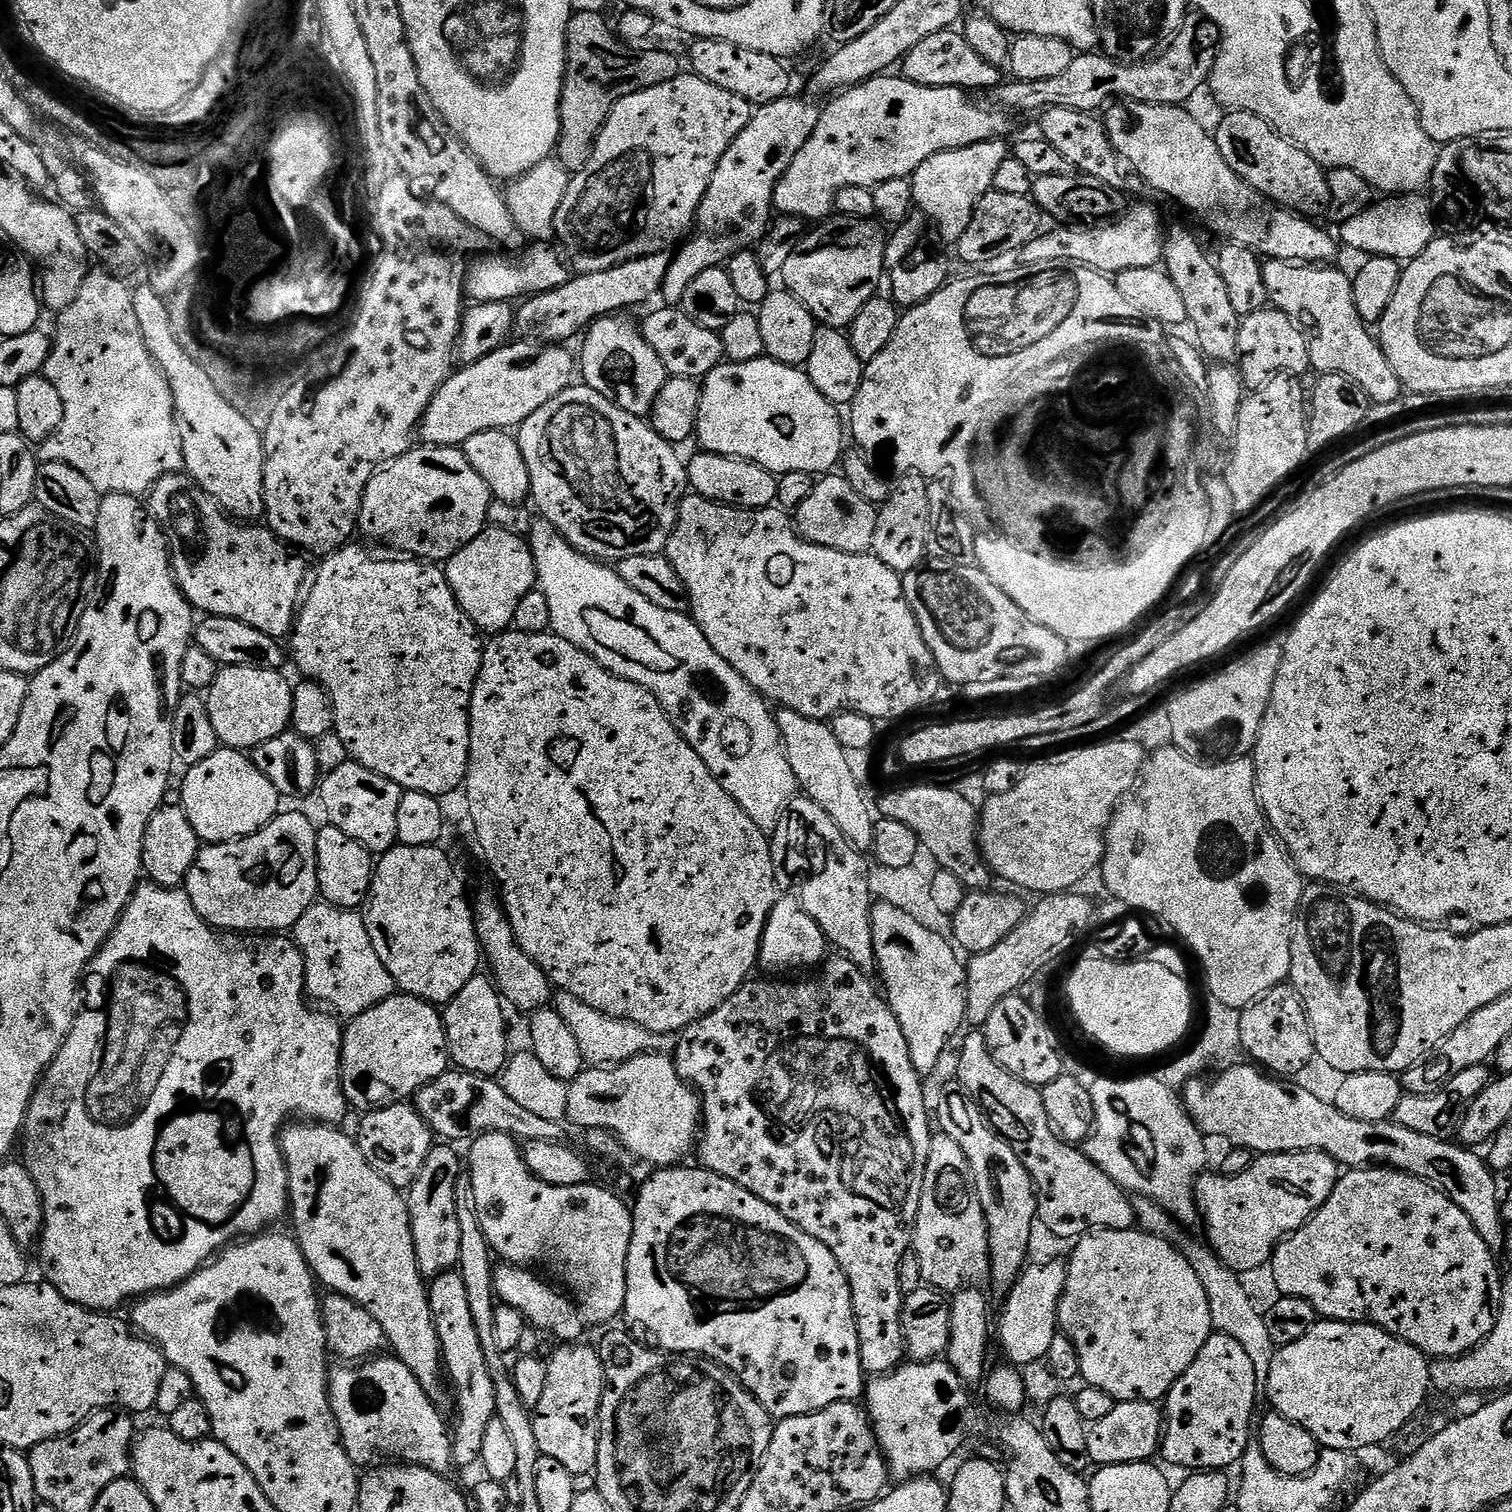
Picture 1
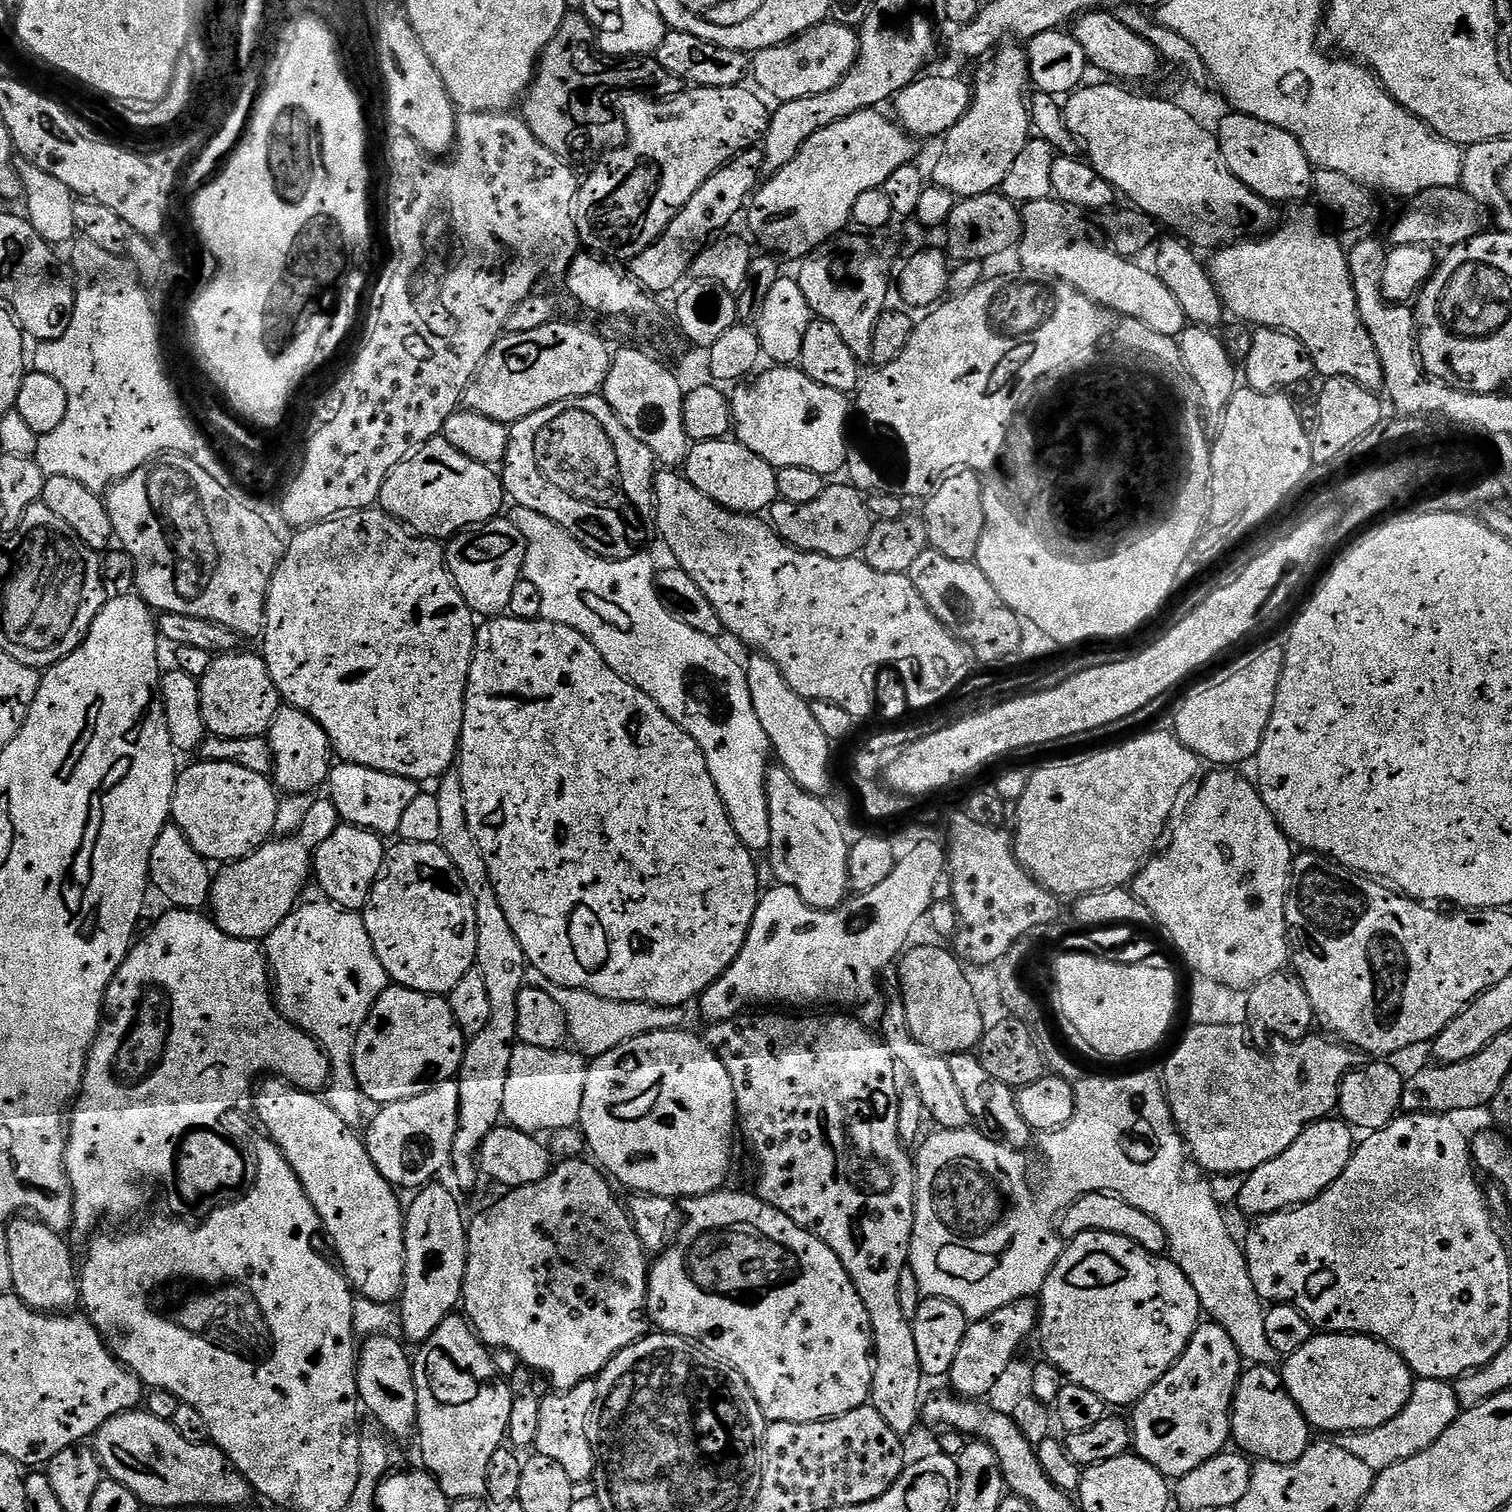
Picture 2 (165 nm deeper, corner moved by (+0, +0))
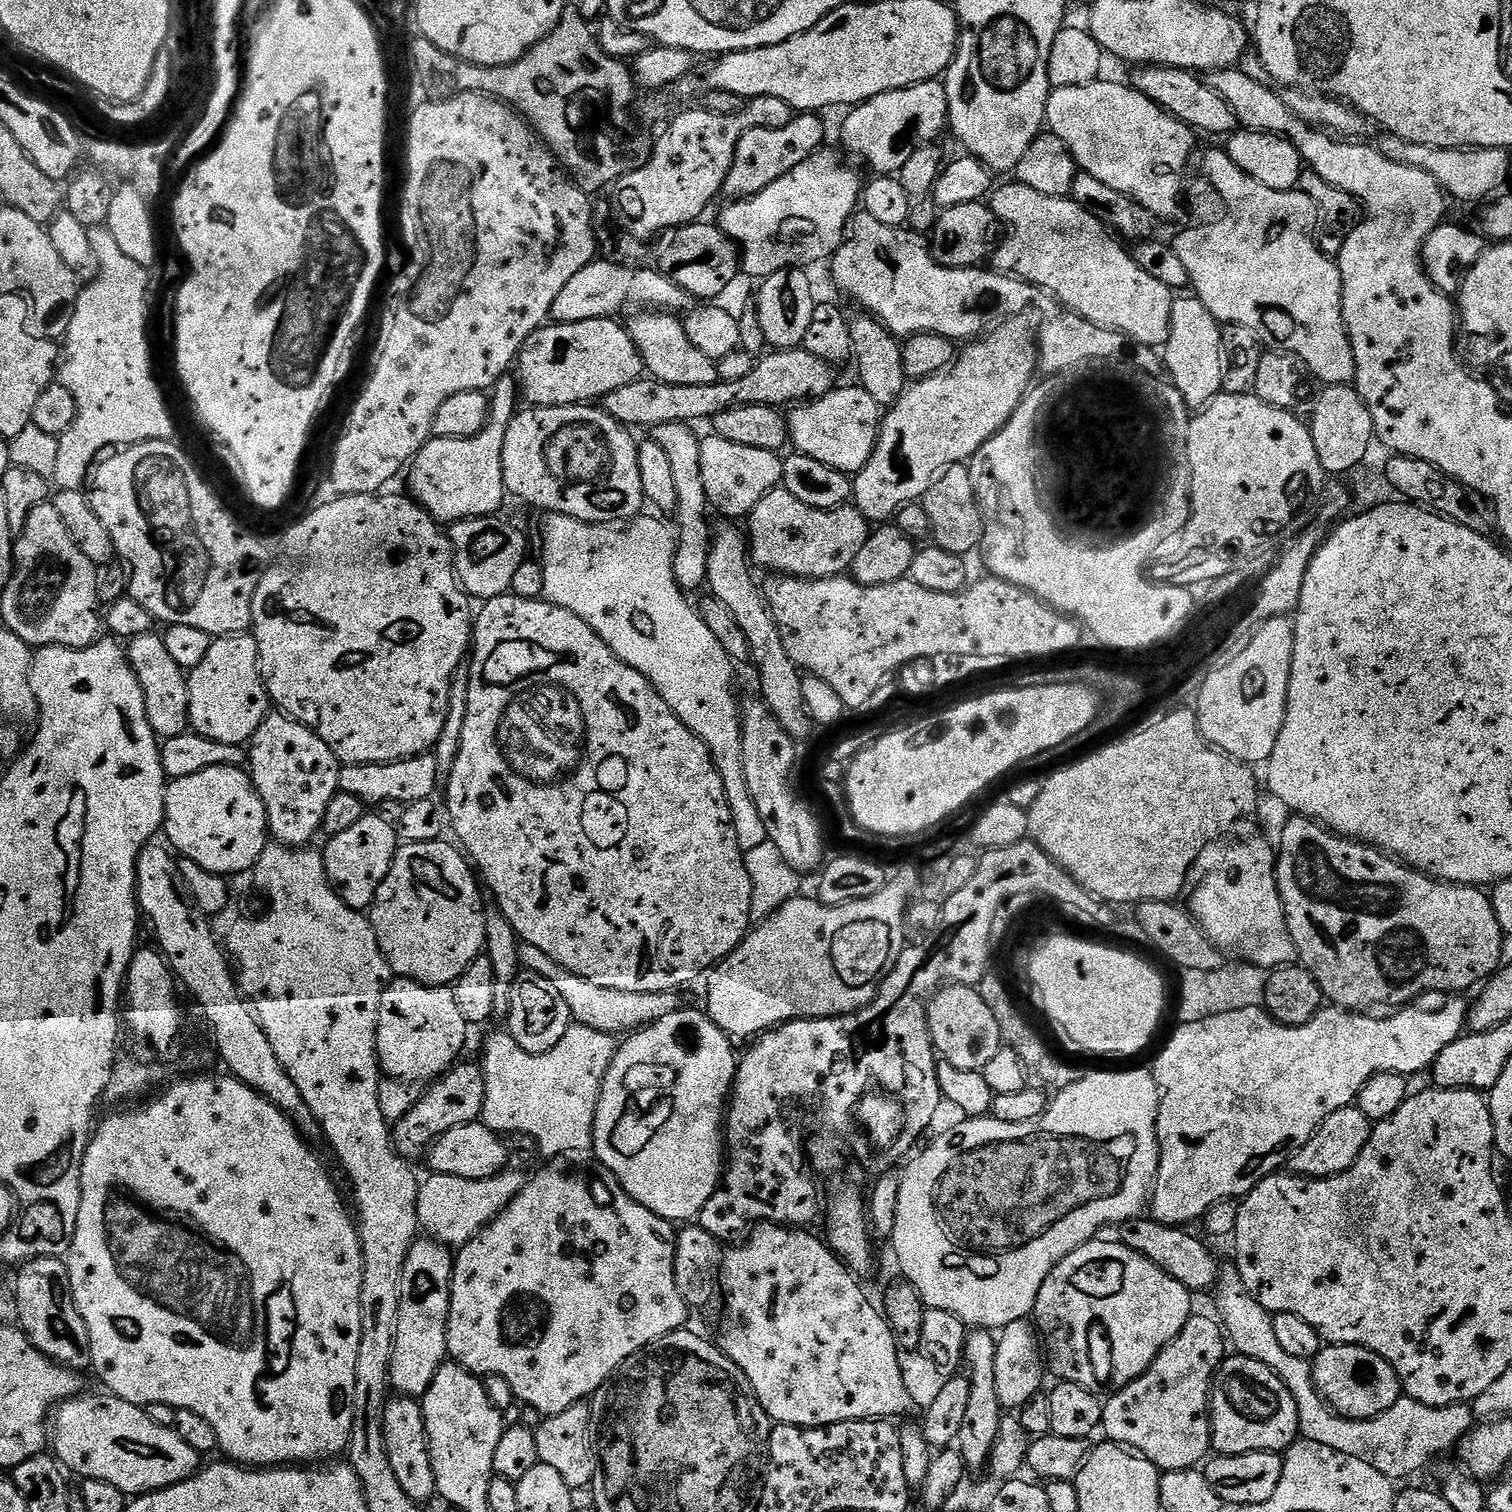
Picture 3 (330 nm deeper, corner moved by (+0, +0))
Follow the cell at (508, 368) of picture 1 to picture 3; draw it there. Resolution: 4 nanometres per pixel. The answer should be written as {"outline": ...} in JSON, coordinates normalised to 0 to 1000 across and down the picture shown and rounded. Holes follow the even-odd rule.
{"outline":[[[400,210],[376,214],[365,213],[351,221],[351,224],[348,224],[348,226],[345,229],[343,236],[343,257],[346,264],[347,262],[349,264],[349,267],[355,270],[388,267],[396,265],[406,258],[411,258],[411,255],[417,255],[417,253],[424,251],[427,248],[426,240],[419,229],[418,222],[415,216],[409,212],[407,210]]]}

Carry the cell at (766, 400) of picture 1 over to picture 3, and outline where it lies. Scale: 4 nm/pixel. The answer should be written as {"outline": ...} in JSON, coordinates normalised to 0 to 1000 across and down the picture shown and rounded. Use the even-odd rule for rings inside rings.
{"outline":[[[554,255],[550,259],[547,259],[546,262],[539,263],[536,266],[530,267],[524,269],[524,273],[521,273],[520,280],[521,282],[521,290],[524,296],[528,301],[541,303],[541,306],[546,306],[555,312],[565,313],[570,311],[570,308],[574,307],[575,300],[579,294],[579,288],[582,286],[582,279],[583,277],[583,269],[573,261],[573,258],[568,255],[564,257],[558,257]]]}

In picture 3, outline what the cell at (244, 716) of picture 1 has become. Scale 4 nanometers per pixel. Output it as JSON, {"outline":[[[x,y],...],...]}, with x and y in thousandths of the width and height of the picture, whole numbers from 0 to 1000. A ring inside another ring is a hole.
{"outline":[[[157,419],[141,423],[136,435],[126,442],[124,458],[126,483],[142,491],[163,493],[179,471],[177,458],[175,455],[175,449],[172,448],[172,433],[169,421]]]}

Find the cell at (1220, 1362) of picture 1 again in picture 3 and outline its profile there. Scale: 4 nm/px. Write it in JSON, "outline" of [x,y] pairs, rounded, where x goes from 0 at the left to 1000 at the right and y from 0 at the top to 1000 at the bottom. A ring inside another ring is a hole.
{"outline":[[[786,870],[782,882],[768,893],[765,900],[742,920],[735,921],[730,929],[731,950],[756,963],[768,974],[792,970],[802,956],[800,924],[802,913],[811,898],[811,882],[800,870]]]}

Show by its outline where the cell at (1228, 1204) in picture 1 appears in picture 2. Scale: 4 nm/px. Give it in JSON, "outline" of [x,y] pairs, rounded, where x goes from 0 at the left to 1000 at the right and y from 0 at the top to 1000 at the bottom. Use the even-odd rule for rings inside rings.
{"outline":[[[876,739],[867,743],[858,753],[856,758],[853,758],[845,766],[825,776],[819,799],[827,806],[833,806],[856,799],[858,796],[866,796],[886,778],[888,774],[890,774],[896,761],[894,751],[895,747],[886,739]]]}

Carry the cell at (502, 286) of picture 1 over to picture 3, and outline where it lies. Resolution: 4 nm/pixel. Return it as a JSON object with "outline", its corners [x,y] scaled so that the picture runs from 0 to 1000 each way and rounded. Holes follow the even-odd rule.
{"outline":[[[423,205],[414,216],[422,234],[426,240],[427,247],[432,251],[437,251],[446,255],[467,255],[473,254],[474,239],[467,237],[456,224],[454,224],[452,214],[446,208],[436,205]]]}

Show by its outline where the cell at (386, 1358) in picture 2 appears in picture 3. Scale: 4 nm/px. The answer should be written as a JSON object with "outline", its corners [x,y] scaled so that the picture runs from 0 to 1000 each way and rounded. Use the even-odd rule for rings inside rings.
{"outline":[[[262,922],[254,928],[254,953],[258,970],[263,977],[263,983],[266,983],[266,985],[269,985],[271,991],[276,995],[282,995],[282,992],[288,989],[288,981],[287,970],[284,967],[280,933],[277,925]]]}

